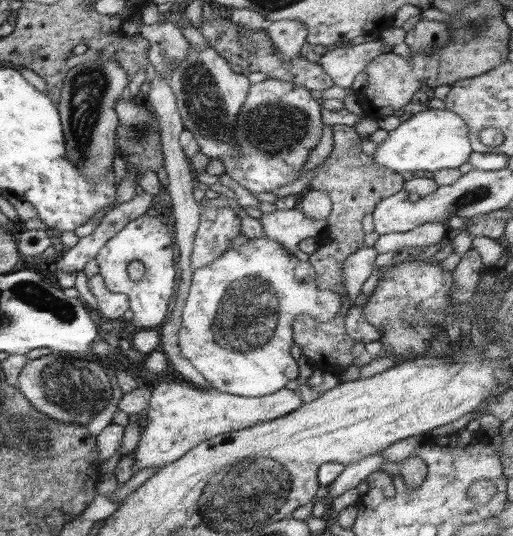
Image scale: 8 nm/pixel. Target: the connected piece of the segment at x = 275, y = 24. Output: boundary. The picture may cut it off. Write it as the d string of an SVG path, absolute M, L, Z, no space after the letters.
M276 19L266 25L270 41L280 49L284 61L290 61L300 53L300 45L308 37L306 23L300 19Z

